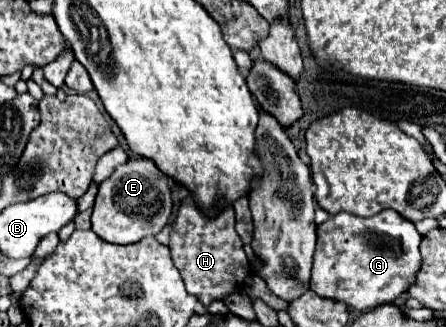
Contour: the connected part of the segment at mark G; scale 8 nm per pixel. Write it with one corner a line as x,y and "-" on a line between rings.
384,209
374,217
336,213
318,225
310,289
358,311
390,303
408,289
420,269
418,245
420,233
414,223
394,209

